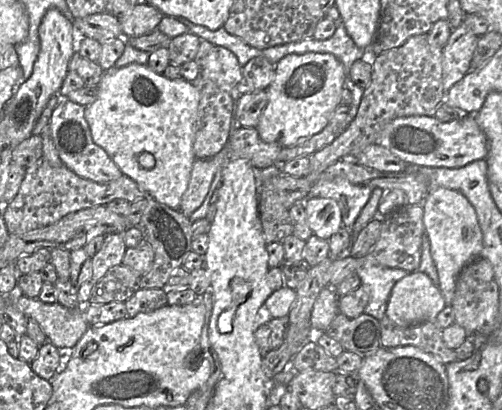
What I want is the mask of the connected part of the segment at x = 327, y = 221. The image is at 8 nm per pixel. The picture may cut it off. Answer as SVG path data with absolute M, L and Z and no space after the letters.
M309 198L305 201L305 211L308 226L321 239L328 240L343 226L341 209L332 198Z

